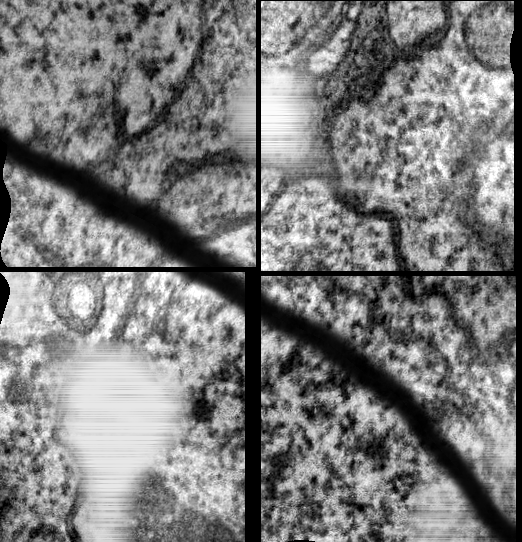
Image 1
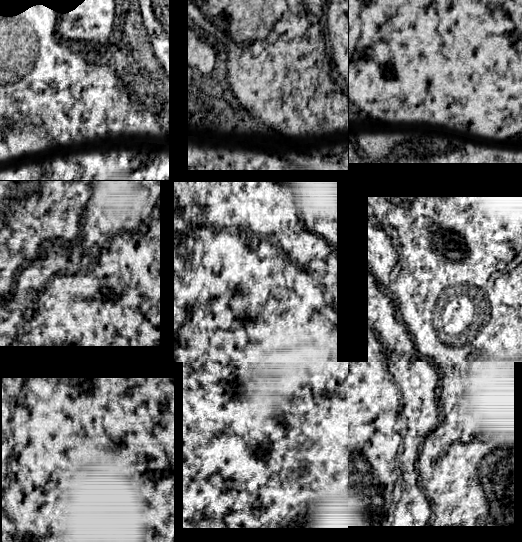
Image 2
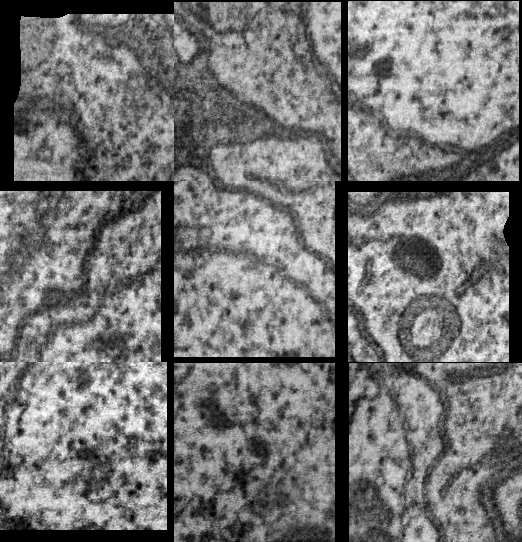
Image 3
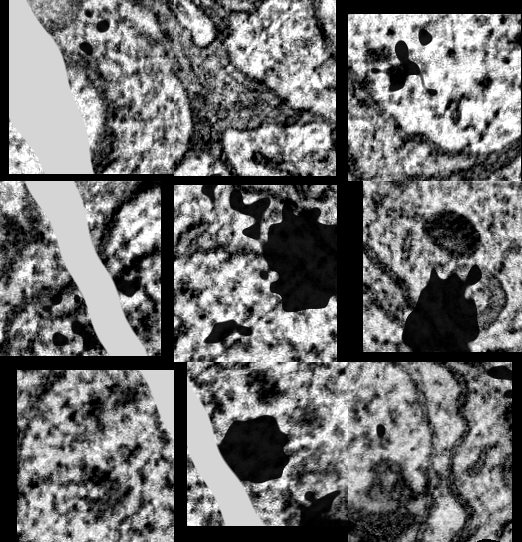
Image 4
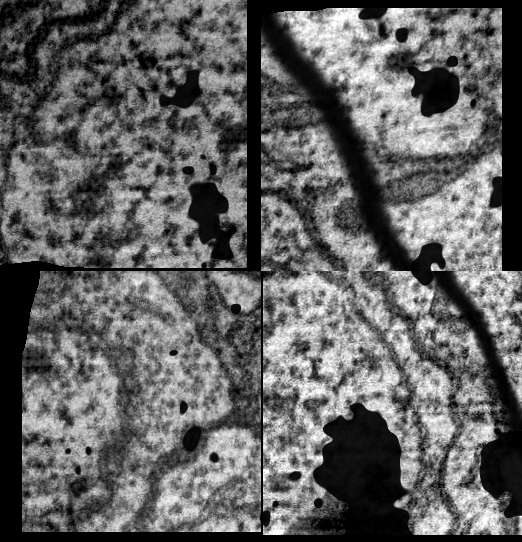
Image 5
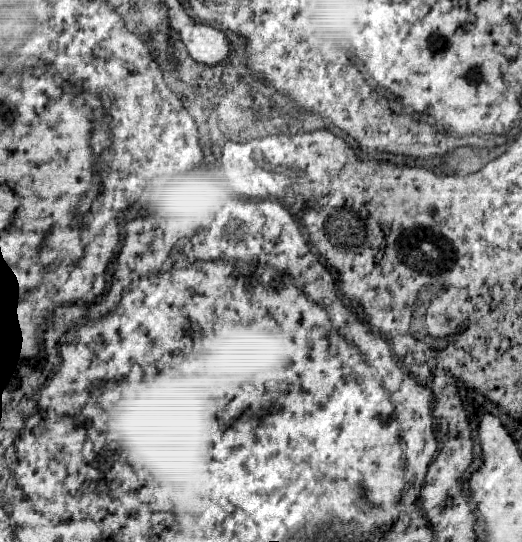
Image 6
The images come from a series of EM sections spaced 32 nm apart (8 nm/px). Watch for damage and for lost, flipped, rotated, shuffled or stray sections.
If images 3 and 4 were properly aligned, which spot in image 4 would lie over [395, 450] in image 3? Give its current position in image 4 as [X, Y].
[418, 431]

